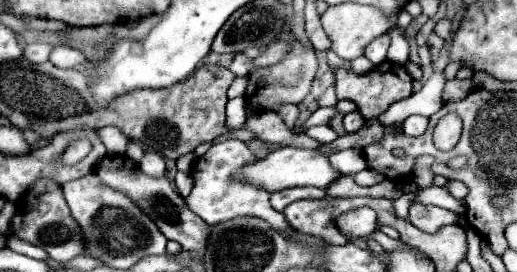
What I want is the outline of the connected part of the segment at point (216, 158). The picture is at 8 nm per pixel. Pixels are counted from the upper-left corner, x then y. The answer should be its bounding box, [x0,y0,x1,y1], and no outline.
[186,140,326,248]

